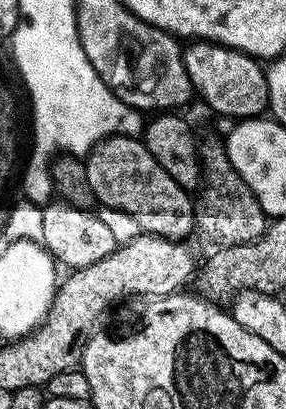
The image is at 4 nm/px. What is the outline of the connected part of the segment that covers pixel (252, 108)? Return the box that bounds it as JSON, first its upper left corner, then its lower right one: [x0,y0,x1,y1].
[183,41,269,119]

